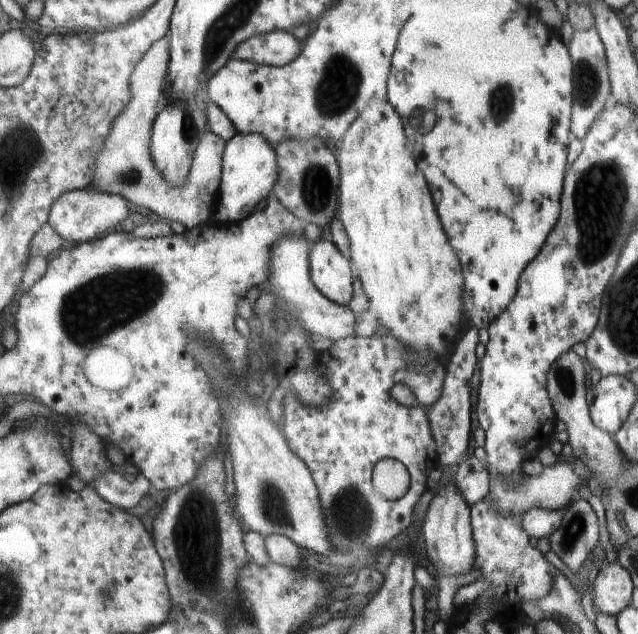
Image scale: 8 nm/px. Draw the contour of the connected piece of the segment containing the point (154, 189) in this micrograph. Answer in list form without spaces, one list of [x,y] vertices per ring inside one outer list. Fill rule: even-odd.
[[[168,34],[148,51],[136,68],[131,81],[134,99],[128,109],[116,119],[116,125],[102,149],[102,155],[96,165],[94,188],[125,197],[138,207],[146,207],[162,217],[163,221],[179,221],[187,229],[194,229],[211,222],[219,205],[227,141],[214,131],[204,135],[197,149],[196,163],[193,164],[190,179],[184,187],[170,185],[158,169],[152,155],[153,132],[160,115],[160,102],[166,97],[165,85],[172,63],[171,41],[172,36]]]

